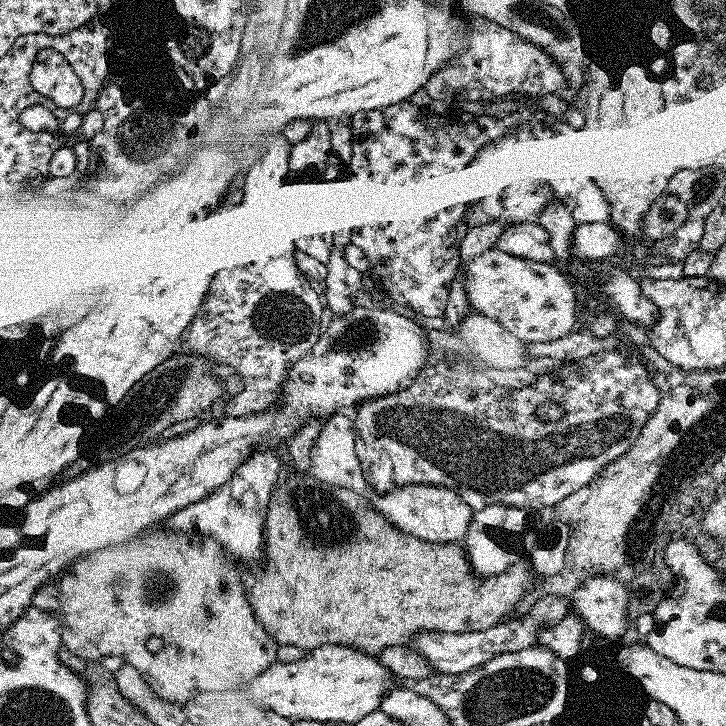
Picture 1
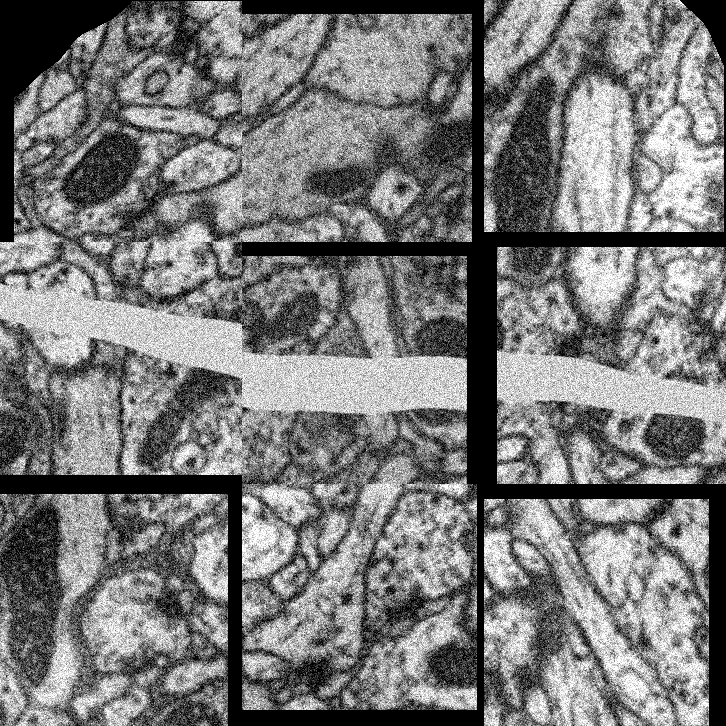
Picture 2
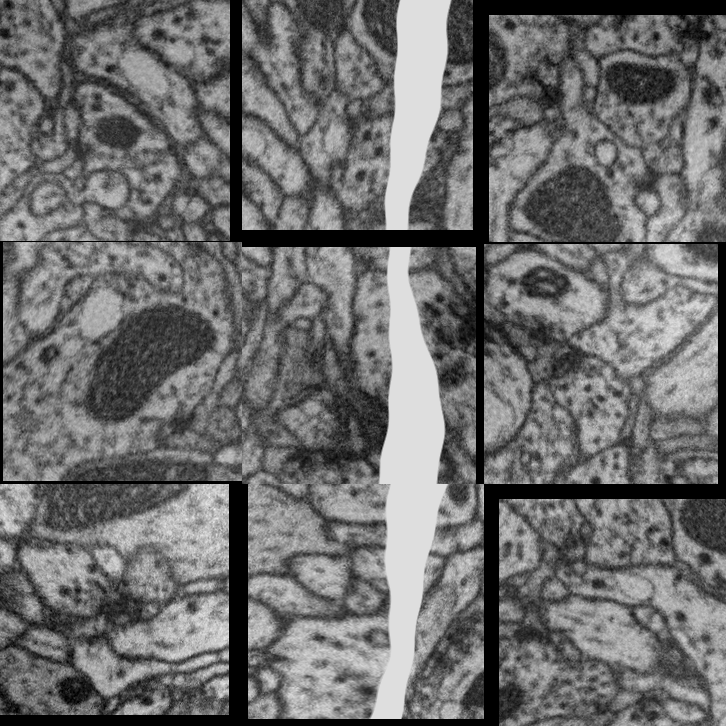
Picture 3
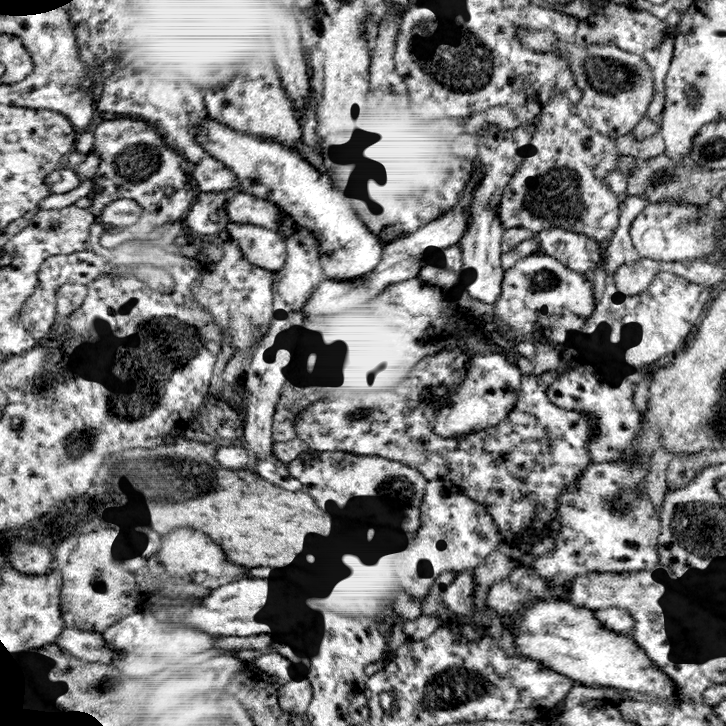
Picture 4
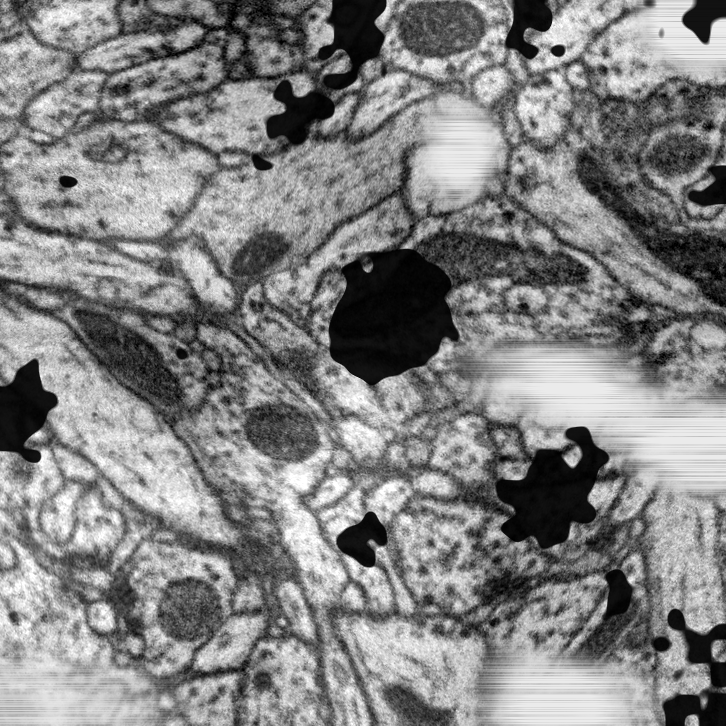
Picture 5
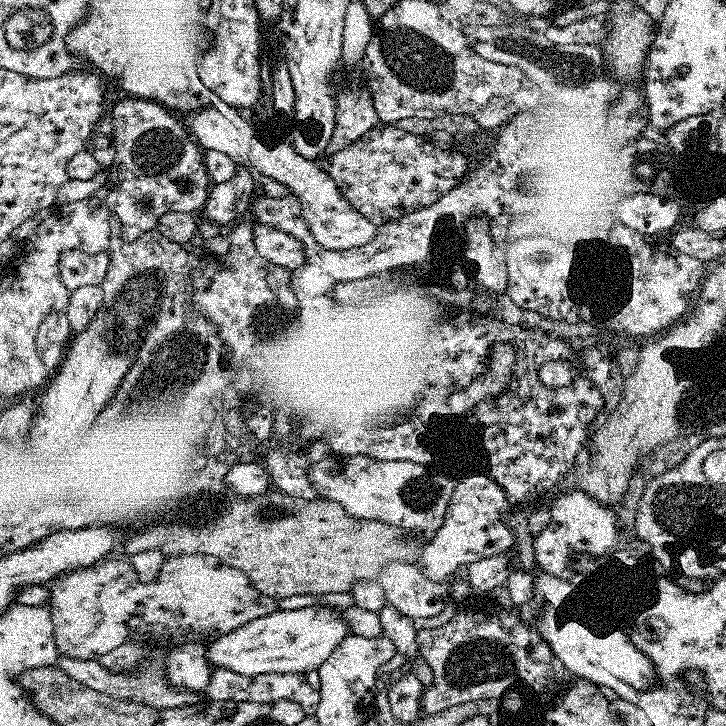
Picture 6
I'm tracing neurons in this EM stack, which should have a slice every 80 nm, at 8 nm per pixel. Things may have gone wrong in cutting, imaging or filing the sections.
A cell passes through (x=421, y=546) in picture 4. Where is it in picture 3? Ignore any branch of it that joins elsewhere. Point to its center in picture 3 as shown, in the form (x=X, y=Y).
(x=333, y=667)

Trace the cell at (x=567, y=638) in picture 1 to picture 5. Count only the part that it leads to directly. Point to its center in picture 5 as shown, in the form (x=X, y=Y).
(x=489, y=86)

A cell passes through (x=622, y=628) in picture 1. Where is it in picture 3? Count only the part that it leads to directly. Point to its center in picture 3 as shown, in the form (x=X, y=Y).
(x=630, y=522)

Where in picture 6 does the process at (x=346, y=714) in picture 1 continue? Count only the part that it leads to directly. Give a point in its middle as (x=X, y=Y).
(x=303, y=640)

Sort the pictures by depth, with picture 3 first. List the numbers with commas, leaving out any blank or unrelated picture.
3, 4, 6, 2, 5, 1

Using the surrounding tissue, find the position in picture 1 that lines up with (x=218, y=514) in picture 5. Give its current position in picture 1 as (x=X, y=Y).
(x=193, y=207)

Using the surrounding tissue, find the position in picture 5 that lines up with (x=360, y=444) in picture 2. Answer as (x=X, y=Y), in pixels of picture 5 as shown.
(x=373, y=417)

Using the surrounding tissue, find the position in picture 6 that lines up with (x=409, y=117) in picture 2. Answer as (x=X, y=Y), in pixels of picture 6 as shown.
(x=196, y=539)

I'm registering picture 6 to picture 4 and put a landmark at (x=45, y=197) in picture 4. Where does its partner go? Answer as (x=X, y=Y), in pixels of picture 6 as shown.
(x=71, y=183)

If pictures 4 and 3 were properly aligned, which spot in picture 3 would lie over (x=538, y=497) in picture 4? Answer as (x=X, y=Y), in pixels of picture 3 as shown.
(x=573, y=505)

